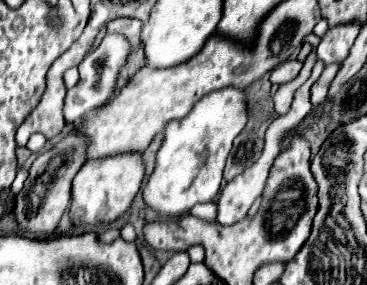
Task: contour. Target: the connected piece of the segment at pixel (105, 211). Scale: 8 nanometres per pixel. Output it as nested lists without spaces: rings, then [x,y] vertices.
[[[118,153],[116,157],[102,157],[94,161],[86,161],[82,169],[76,173],[72,183],[72,205],[70,205],[70,219],[98,225],[98,223],[112,223],[116,221],[126,209],[132,205],[134,197],[138,195],[144,179],[144,159],[142,153]]]

